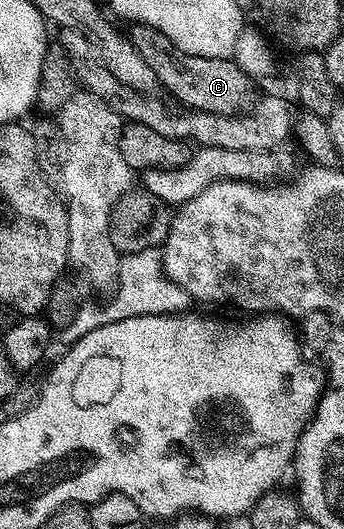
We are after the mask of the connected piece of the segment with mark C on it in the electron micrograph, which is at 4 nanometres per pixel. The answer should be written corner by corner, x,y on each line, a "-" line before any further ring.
134,23
129,30
131,43
154,74
156,83
163,86
166,95
178,105
210,114
231,115
245,105
251,79
231,58
193,56
181,53
170,45
168,37
152,26

